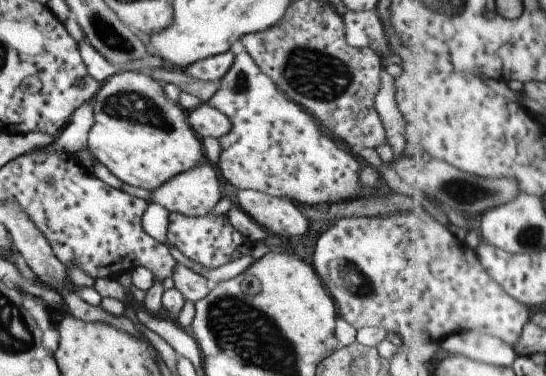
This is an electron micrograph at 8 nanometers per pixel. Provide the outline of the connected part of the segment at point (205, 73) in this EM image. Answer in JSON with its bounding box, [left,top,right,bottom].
[182,49,235,84]

